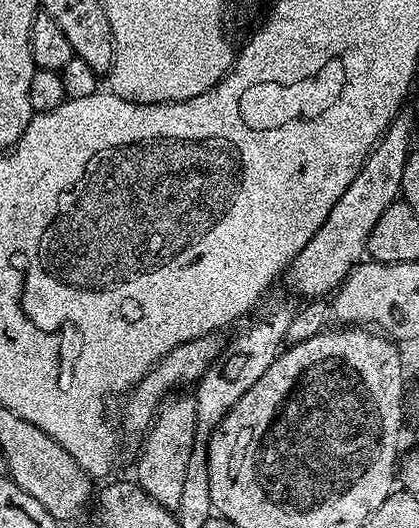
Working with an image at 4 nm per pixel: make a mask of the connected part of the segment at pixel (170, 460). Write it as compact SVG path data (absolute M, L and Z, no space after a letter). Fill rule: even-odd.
M183 392L176 402L168 401L160 409L156 419L146 431L143 451L135 466L134 481L150 498L157 500L166 510L178 511L185 485L185 472L189 468L189 456L193 456L195 429L197 428L197 408L194 397ZM180 397L180 398L179 398ZM171 402L171 403L170 403Z

